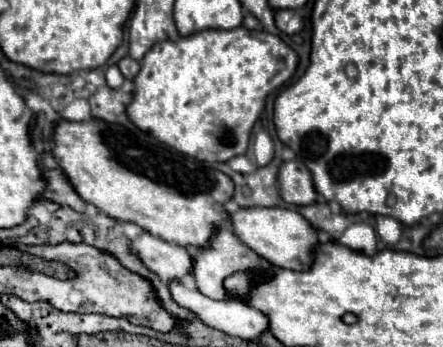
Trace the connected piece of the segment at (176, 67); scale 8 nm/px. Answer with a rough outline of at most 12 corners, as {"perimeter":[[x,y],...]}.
{"perimeter":[[245,27],[161,41],[129,119],[199,161],[245,155],[297,53]]}

